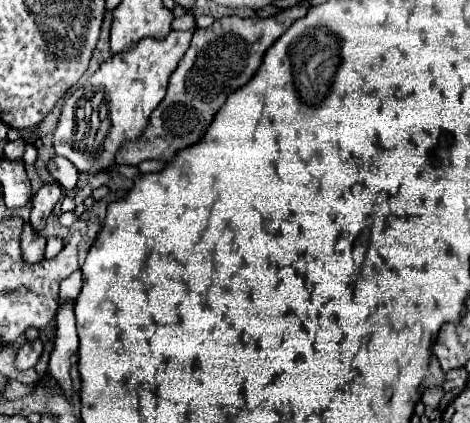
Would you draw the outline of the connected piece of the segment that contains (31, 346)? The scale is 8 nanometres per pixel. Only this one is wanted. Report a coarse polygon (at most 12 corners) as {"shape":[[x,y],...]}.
{"shape":[[42,341],[24,343],[16,355],[18,369],[36,367]]}

